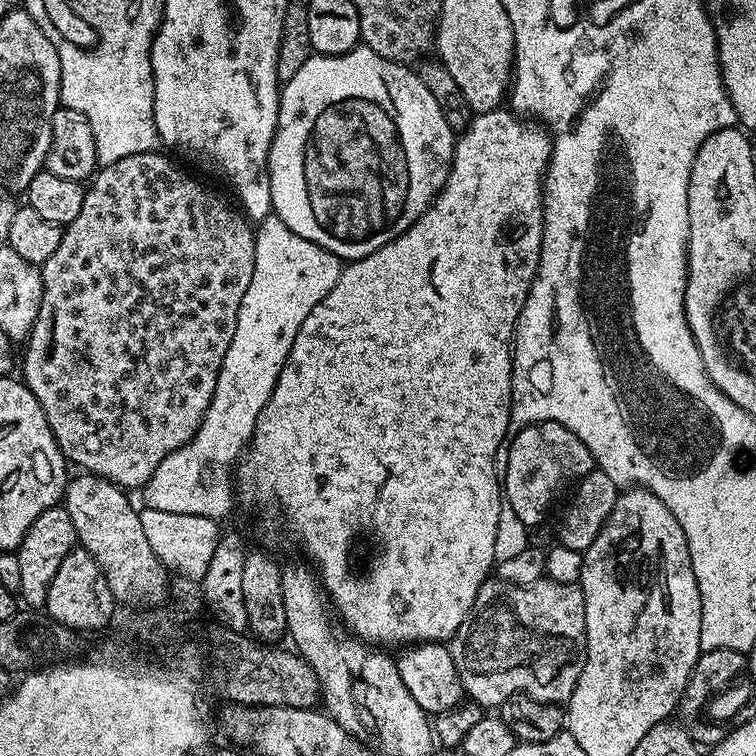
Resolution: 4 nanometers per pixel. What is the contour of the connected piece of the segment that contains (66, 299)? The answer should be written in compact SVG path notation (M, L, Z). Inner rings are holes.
M160 150L130 154L130 158L118 158L118 162L103 165L91 177L84 193L82 211L78 218L74 218L74 222L63 229L58 250L54 250L54 254L50 254L50 258L46 258L40 268L44 287L42 302L38 318L26 341L28 349L25 352L23 349L22 352L23 383L28 385L34 398L38 398L38 406L42 406L42 414L46 414L46 422L65 461L72 466L77 464L80 467L77 469L100 476L125 490L143 489L148 476L158 470L158 462L162 462L162 458L174 454L174 450L186 446L186 442L194 438L210 406L210 398L214 398L214 386L222 370L222 358L226 358L226 350L230 350L230 342L234 338L242 294L246 294L250 278L254 278L256 234L248 217L235 207L228 208L227 202L218 193L211 192L206 185L187 176L175 164L177 161L171 155L168 157L163 154L168 155ZM152 440L156 440L156 456L152 456Z

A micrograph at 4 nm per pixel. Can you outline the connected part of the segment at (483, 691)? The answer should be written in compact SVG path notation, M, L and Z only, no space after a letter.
M547 578L530 586L485 580L474 598L474 606L452 635L450 649L458 678L467 699L485 710L496 710L506 698L529 696L543 704L563 705L572 696L584 665L586 610L579 583L559 584Z

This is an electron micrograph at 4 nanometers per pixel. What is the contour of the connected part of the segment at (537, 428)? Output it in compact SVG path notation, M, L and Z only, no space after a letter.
M542 422L541 424L528 424L525 428L519 429L515 433L517 436L511 437L510 443L506 448L506 456L508 452L508 461L502 464L502 496L506 501L507 507L514 510L514 514L518 514L518 518L529 526L536 526L541 523L540 520L544 516L544 511L551 506L556 500L556 492L560 492L564 487L575 485L584 476L590 474L594 469L594 461L590 450L586 450L586 446L579 440L570 430L566 430L566 426L562 426L558 422Z

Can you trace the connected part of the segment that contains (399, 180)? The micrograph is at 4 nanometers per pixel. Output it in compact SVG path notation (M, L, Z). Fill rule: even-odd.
M357 46L346 54L337 56L322 56L313 54L280 89L280 109L278 110L278 127L272 139L270 154L268 155L268 173L270 174L270 194L272 195L272 212L298 238L306 238L318 246L333 252L341 261L351 262L369 256L374 250L386 246L394 238L405 232L417 218L431 208L436 195L444 190L448 182L448 172L452 169L452 158L456 154L456 140L452 127L446 122L434 94L422 86L422 78L411 67L396 64L392 60L374 54L374 50Z

